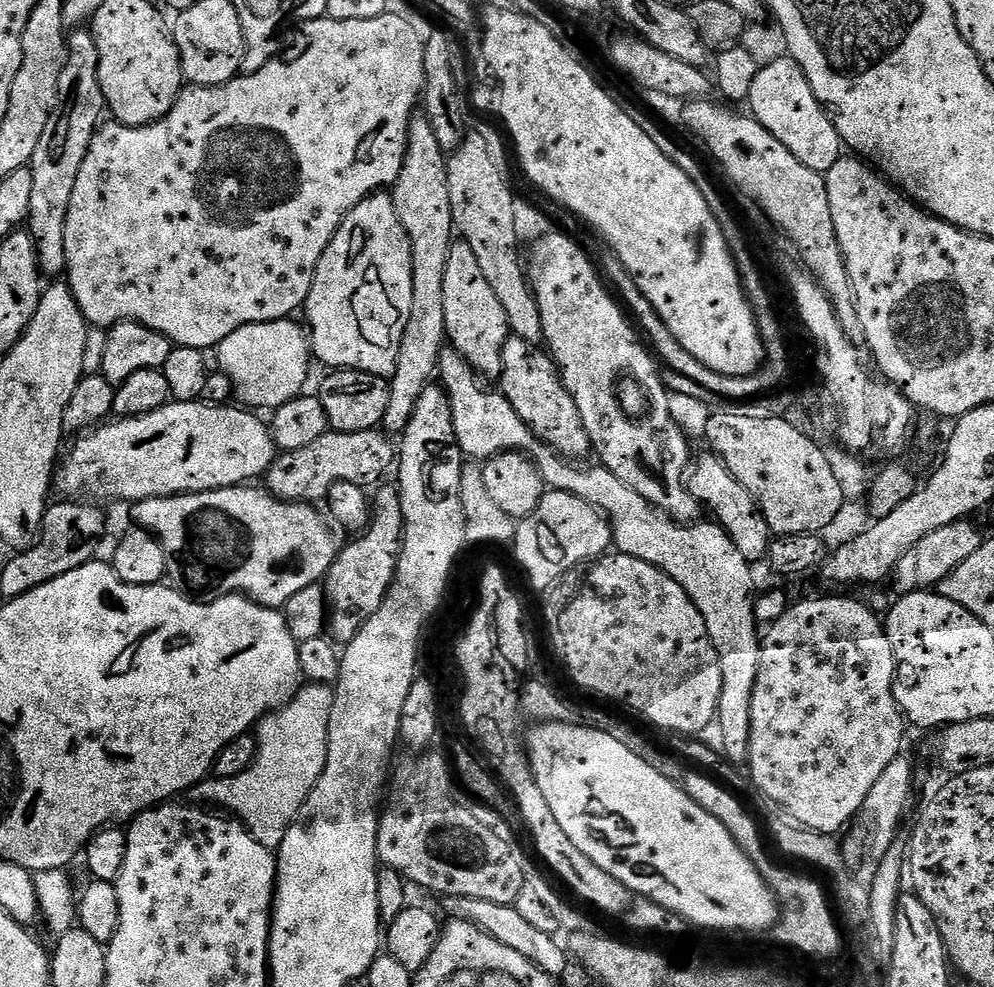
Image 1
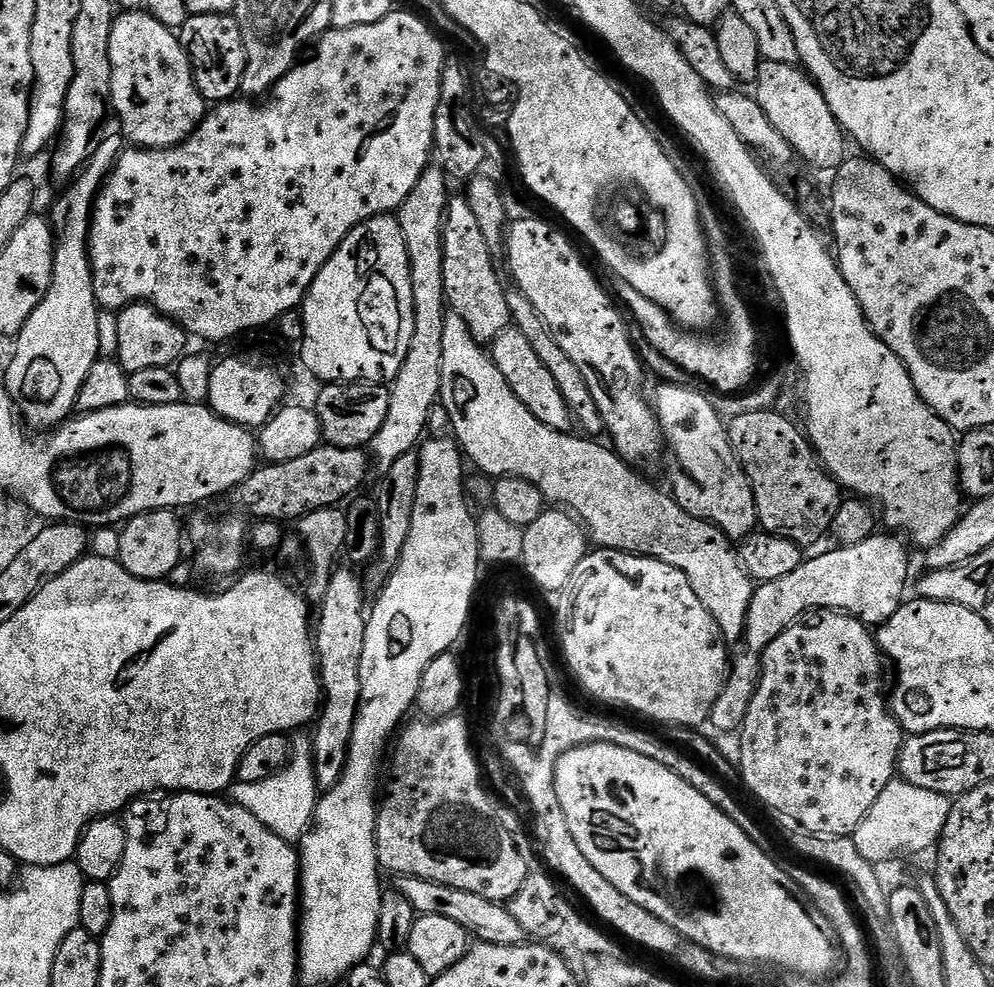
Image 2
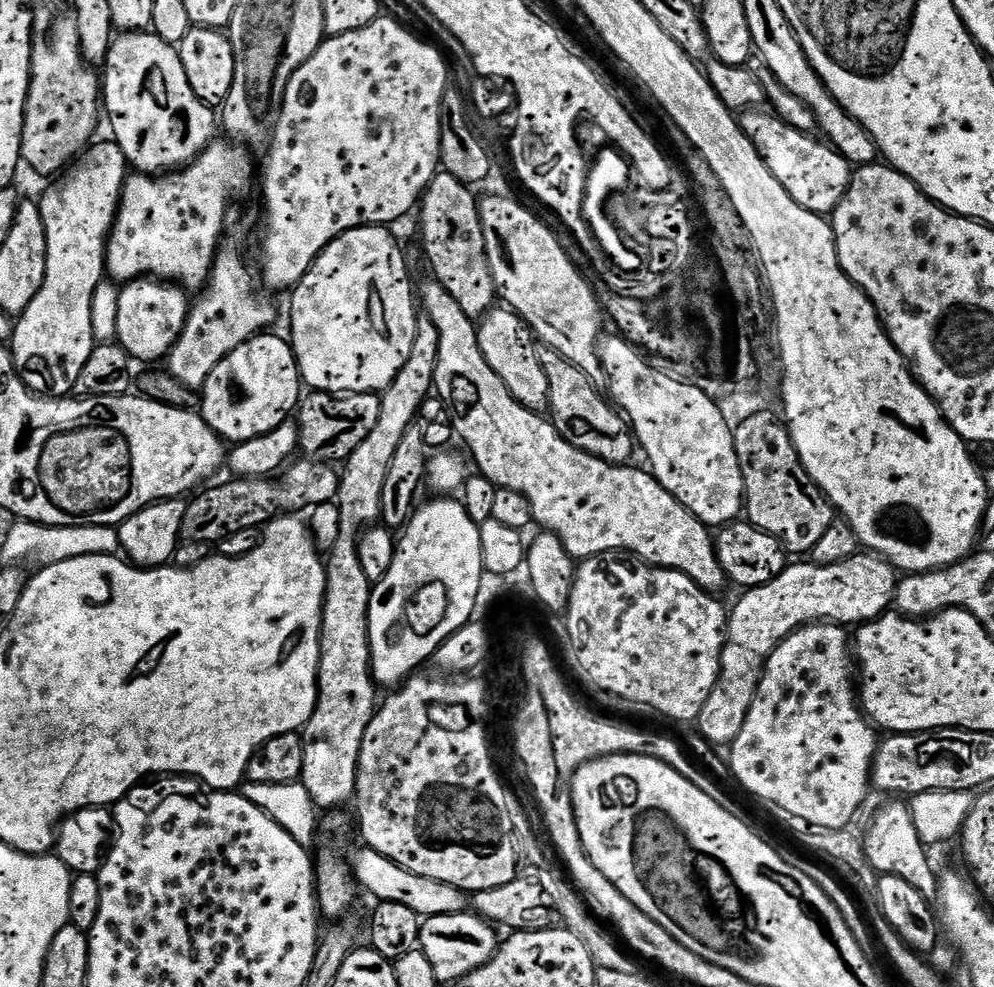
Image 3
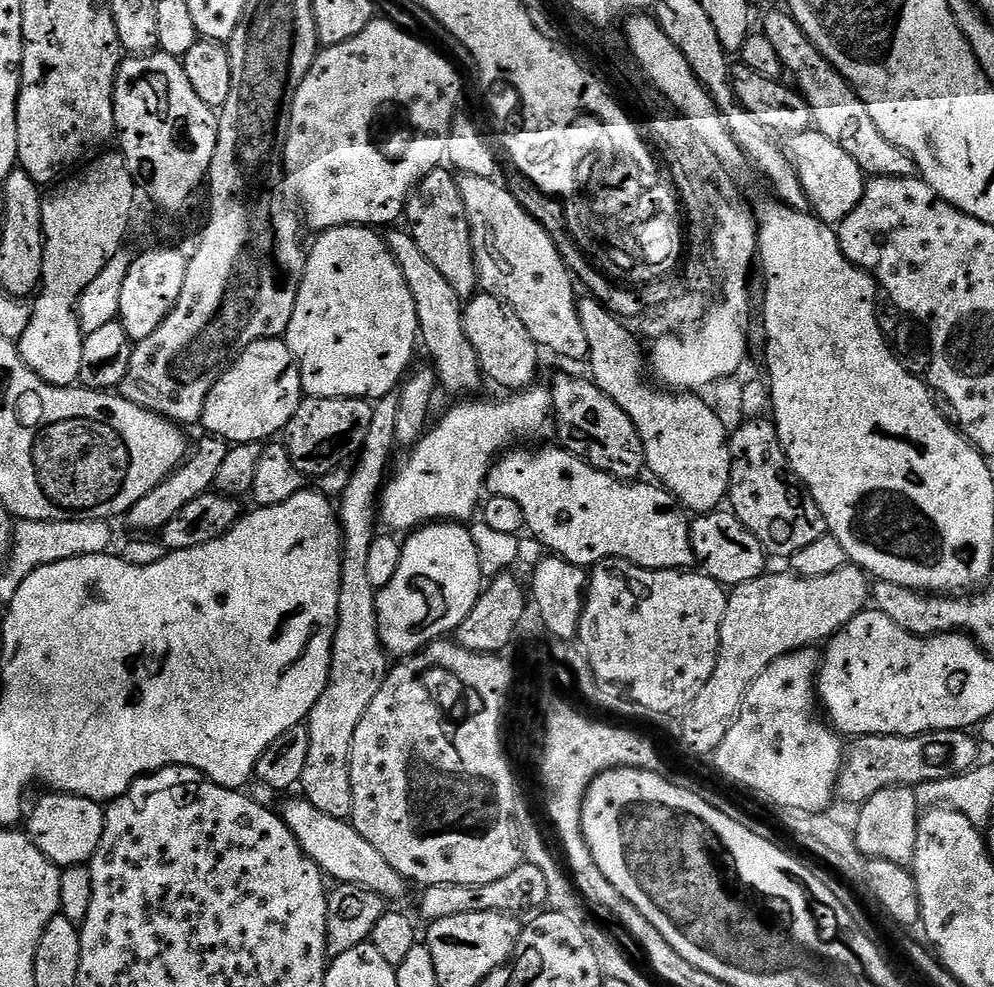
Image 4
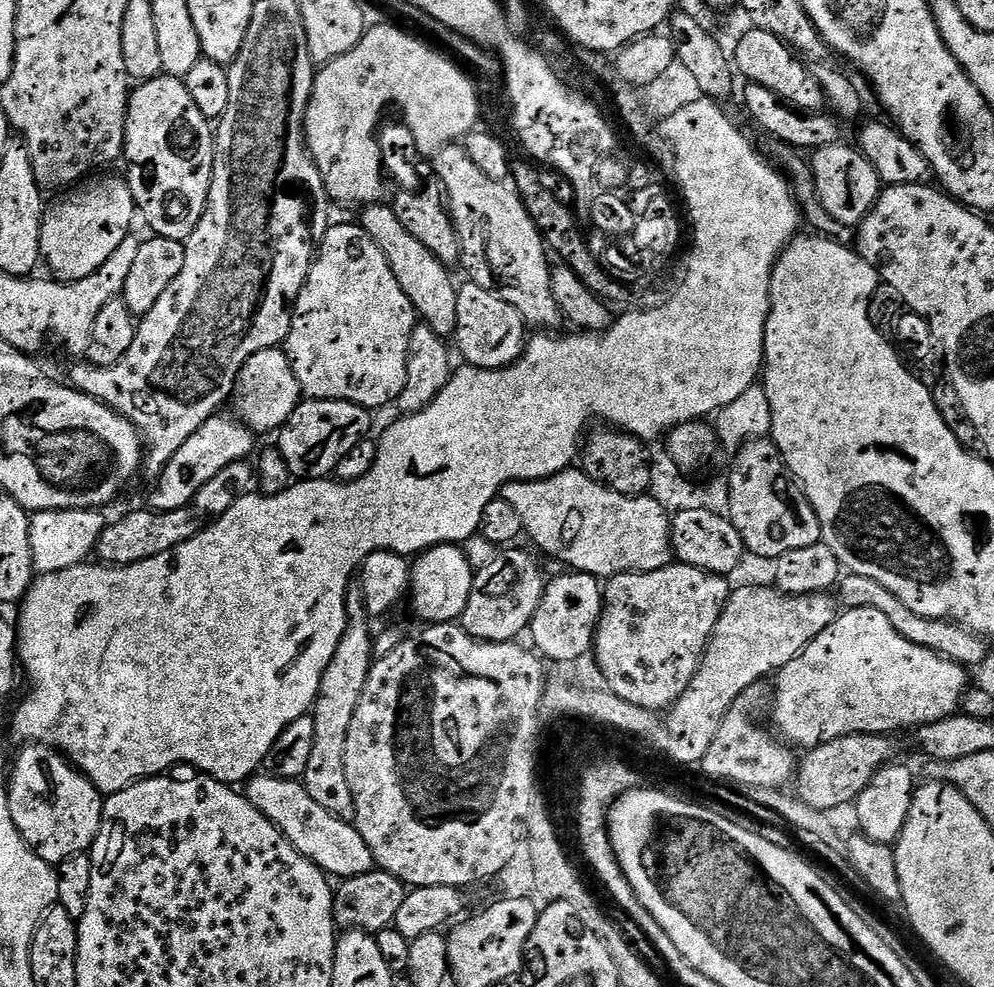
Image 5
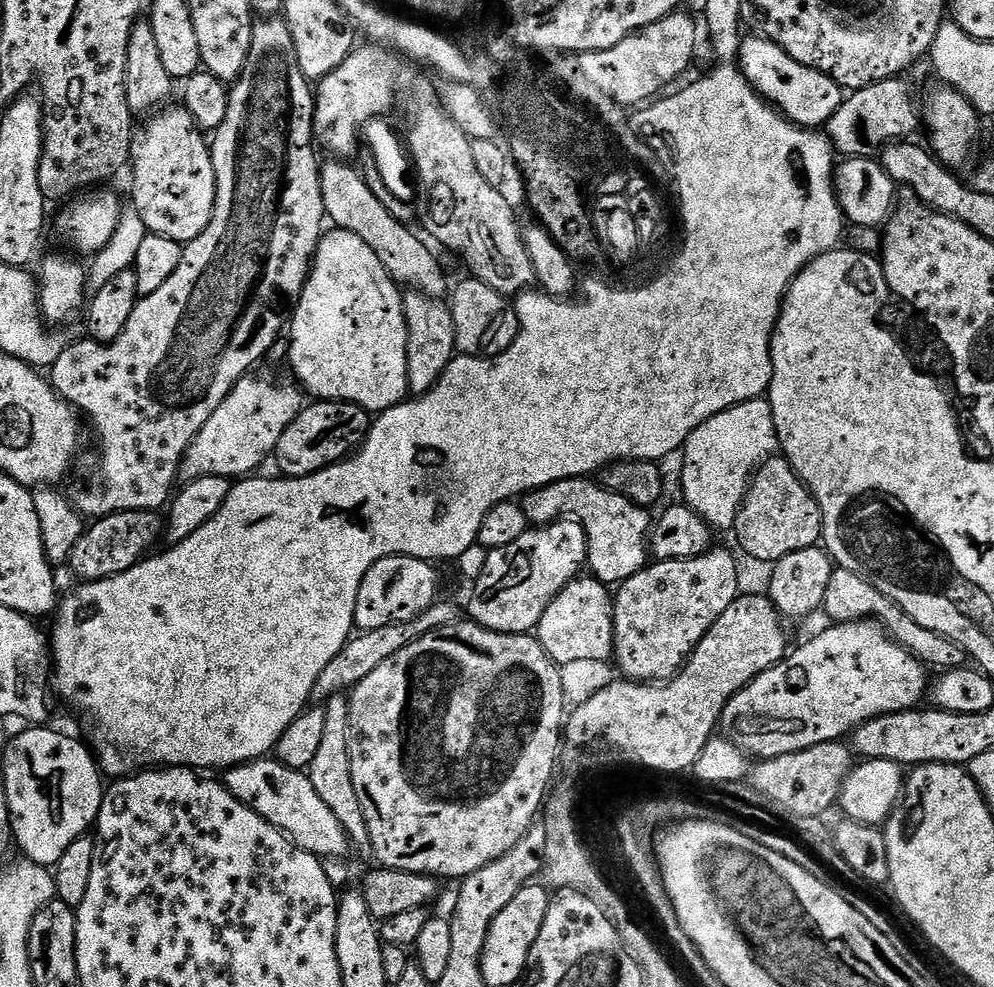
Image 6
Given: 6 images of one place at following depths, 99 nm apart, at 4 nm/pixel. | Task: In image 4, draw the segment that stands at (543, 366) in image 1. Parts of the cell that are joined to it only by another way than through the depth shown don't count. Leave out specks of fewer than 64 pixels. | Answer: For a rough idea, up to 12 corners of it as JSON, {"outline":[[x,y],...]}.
{"outline":[[477,294],[463,305],[480,371],[523,390],[541,349],[504,300]]}

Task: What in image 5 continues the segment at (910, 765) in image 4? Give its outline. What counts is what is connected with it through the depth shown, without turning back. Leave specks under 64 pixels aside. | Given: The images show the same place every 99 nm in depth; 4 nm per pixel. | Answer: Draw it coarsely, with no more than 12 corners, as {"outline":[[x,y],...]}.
{"outline":[[887,735],[834,738],[799,763],[799,799],[828,812],[893,763]]}

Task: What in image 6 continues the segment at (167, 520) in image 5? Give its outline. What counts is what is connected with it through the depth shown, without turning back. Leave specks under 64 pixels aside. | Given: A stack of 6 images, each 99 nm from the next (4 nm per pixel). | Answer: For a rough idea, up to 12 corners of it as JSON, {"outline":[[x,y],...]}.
{"outline":[[159,511],[85,527],[67,563],[81,581],[122,574],[153,551]]}

